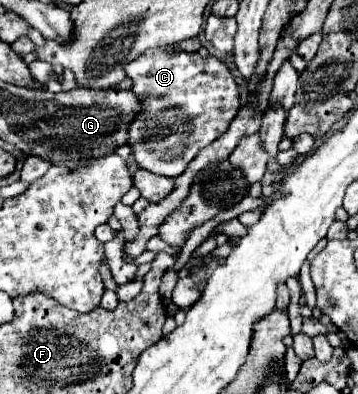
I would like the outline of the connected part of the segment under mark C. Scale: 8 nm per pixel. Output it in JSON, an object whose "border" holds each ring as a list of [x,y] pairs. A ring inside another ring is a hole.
{"border":[[[164,46],[128,62],[124,70],[134,80],[132,92],[144,106],[140,116],[130,124],[130,144],[134,146],[142,142],[140,168],[146,168],[160,176],[178,176],[184,172],[188,162],[202,148],[206,148],[212,140],[228,130],[232,118],[240,108],[240,92],[234,76],[230,74],[228,66],[214,56],[202,58],[198,52],[172,52],[172,46]]]}

